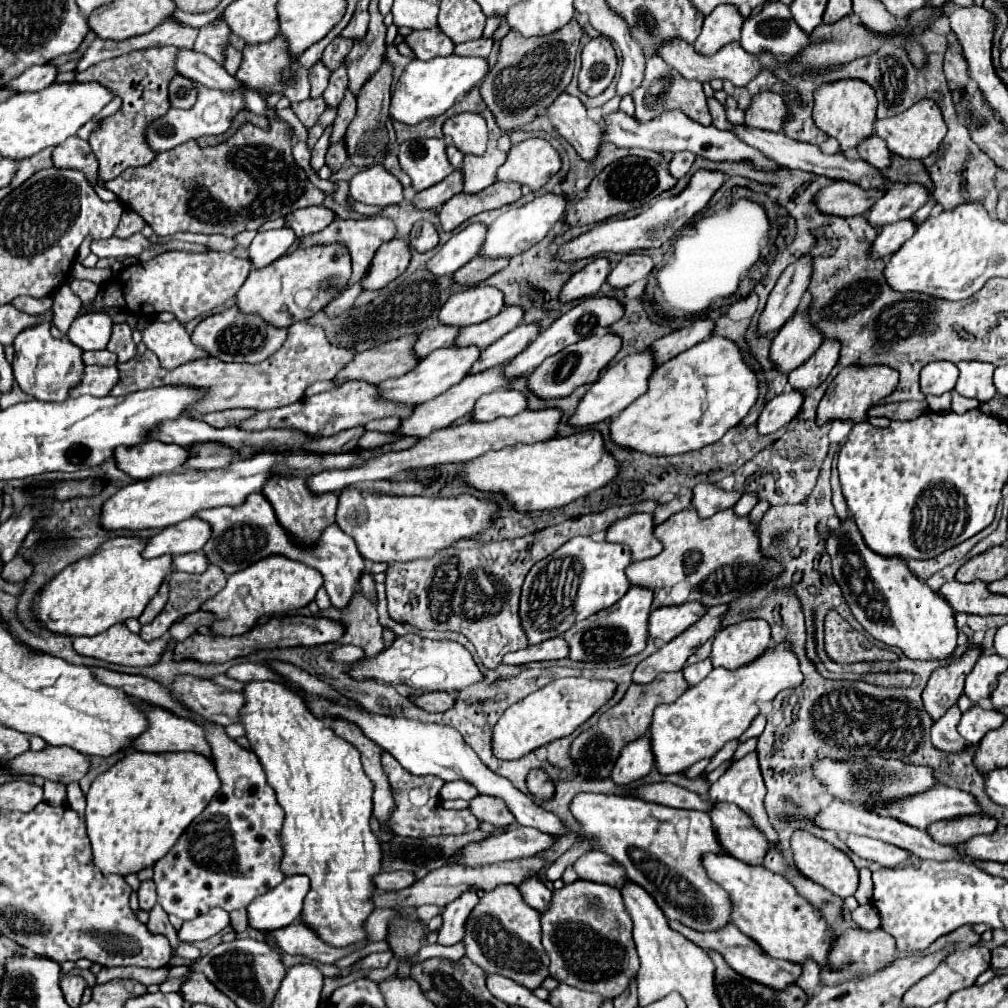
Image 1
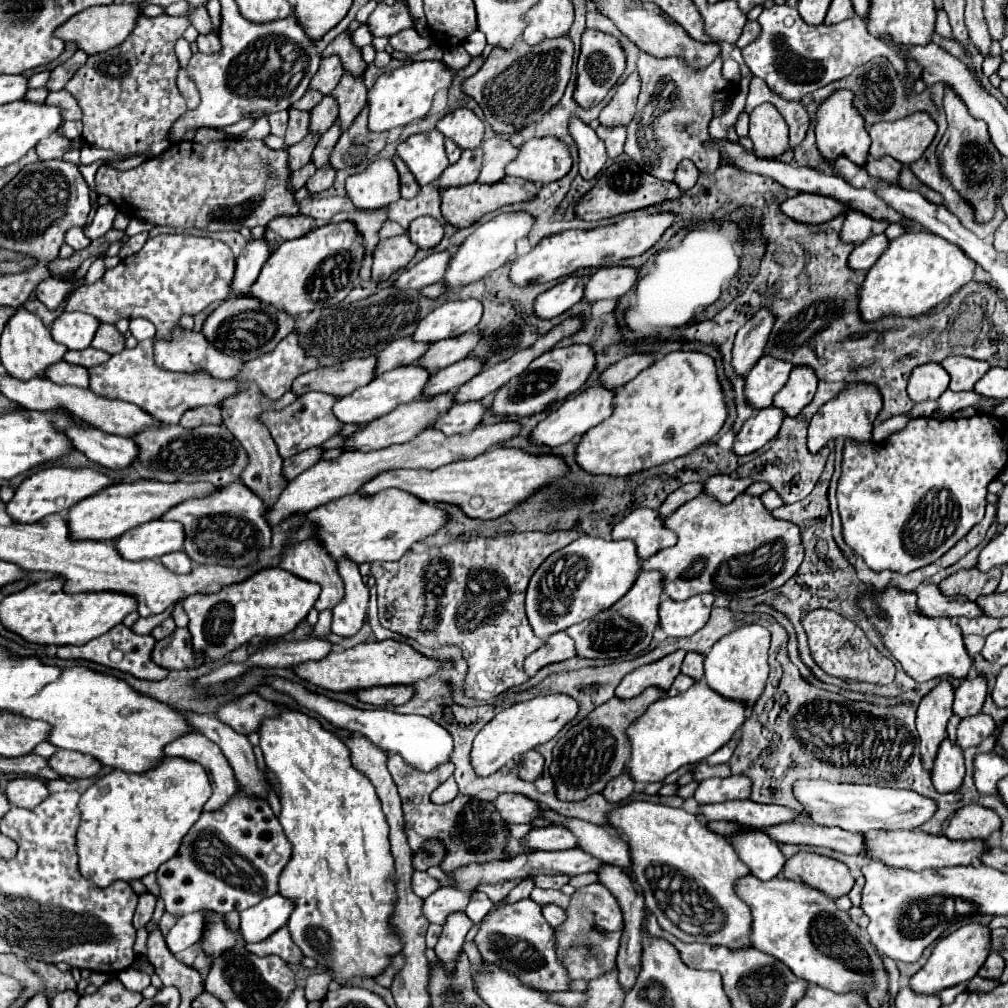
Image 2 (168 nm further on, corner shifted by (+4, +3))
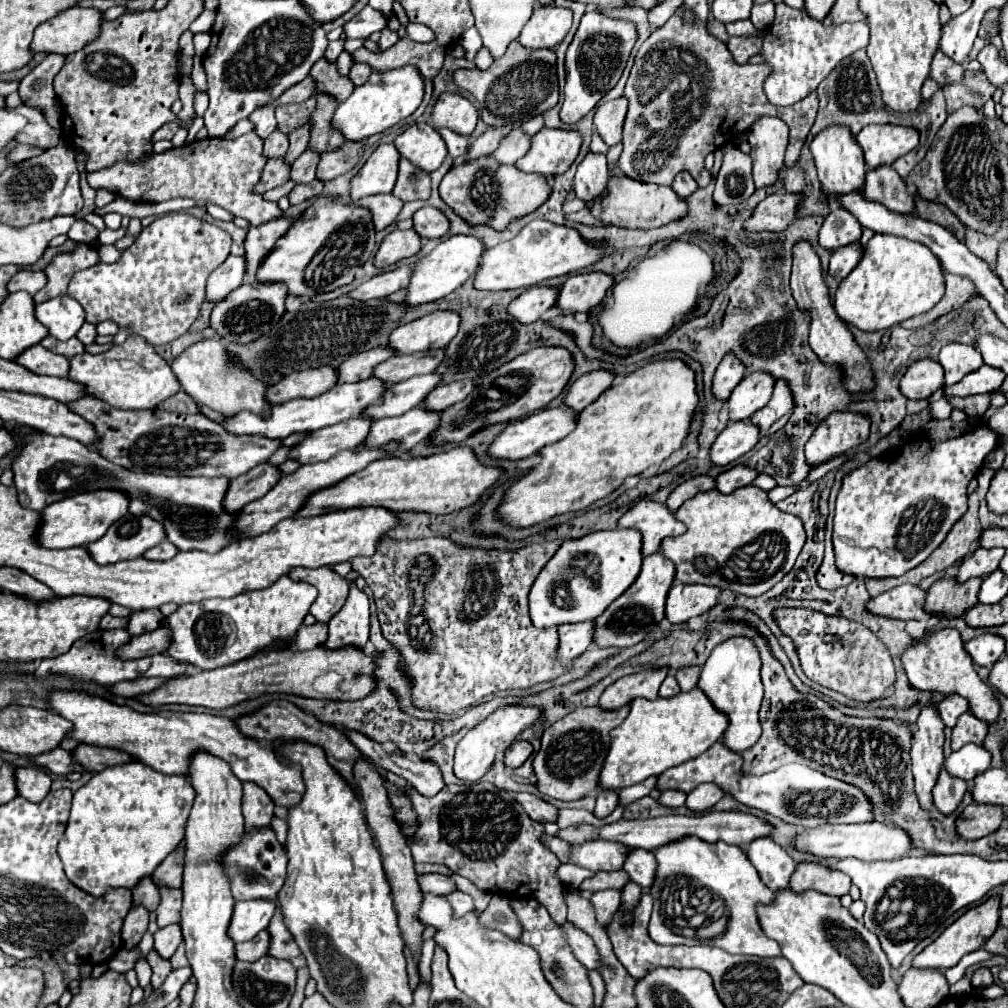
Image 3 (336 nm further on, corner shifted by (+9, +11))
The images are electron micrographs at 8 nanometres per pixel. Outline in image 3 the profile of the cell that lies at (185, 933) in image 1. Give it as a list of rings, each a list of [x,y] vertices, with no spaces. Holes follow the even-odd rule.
[[[170,924],[166,928],[160,928],[154,934],[154,948],[162,958],[170,958],[176,952],[180,942],[182,942],[182,932],[180,932],[178,924]]]

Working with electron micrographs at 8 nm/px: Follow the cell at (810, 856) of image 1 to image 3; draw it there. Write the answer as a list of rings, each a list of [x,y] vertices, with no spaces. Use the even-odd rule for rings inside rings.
[[[800,862],[796,864],[794,876],[790,878],[790,888],[794,892],[802,890],[818,890],[830,896],[844,896],[850,890],[850,876],[844,872],[826,868],[820,862]]]

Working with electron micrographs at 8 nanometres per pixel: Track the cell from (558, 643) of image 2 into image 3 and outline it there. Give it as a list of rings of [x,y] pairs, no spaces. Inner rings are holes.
[[[592,622],[558,626],[558,660],[562,660],[562,664],[572,662],[592,644],[592,626]]]

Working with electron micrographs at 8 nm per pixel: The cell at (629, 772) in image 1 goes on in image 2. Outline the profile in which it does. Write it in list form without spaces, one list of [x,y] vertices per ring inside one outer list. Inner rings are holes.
[[[619,774],[615,780],[611,780],[611,784],[607,784],[607,788],[601,792],[605,796],[607,802],[611,804],[619,804],[623,800],[627,800],[633,794],[633,786],[631,780],[627,780],[627,776]]]

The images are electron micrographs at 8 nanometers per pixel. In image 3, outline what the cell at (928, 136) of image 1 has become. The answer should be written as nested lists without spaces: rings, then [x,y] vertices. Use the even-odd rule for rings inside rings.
[[[870,124],[856,136],[870,168],[892,164],[918,146],[918,130],[896,124]]]

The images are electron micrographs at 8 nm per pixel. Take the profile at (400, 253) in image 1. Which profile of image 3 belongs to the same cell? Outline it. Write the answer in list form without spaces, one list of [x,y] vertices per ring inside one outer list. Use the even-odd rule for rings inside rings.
[[[394,230],[394,232],[386,234],[386,238],[382,240],[382,244],[374,256],[374,266],[384,270],[402,258],[414,256],[422,246],[420,240],[422,238],[414,230],[404,230],[404,232]]]

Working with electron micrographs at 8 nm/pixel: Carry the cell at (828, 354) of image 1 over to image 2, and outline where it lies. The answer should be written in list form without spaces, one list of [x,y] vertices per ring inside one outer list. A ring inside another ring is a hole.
[[[793,368],[787,384],[775,396],[773,406],[783,410],[785,416],[795,418],[813,400],[815,390],[817,390],[815,372],[811,372],[811,368]]]

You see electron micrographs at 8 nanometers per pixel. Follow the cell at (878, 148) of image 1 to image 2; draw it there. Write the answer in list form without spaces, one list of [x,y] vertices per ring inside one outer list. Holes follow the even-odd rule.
[[[885,156],[883,160],[867,160],[865,170],[869,172],[869,176],[879,178],[887,184],[897,184],[899,180],[899,172],[901,172],[901,164],[897,160],[893,160],[891,156]]]

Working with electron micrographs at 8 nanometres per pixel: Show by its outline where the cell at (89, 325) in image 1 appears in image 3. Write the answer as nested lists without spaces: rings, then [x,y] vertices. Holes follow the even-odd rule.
[[[58,296],[36,306],[36,318],[62,342],[74,338],[84,324],[82,306],[70,296]]]

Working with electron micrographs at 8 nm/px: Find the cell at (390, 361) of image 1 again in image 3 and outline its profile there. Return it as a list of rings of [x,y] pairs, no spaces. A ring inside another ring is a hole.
[[[332,366],[308,368],[284,376],[278,384],[268,386],[266,398],[272,404],[284,404],[294,398],[314,398],[338,384],[338,370]]]

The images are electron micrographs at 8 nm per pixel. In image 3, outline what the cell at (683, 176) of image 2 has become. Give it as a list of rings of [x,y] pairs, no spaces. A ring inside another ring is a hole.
[[[680,172],[680,176],[674,178],[672,188],[674,188],[674,192],[676,192],[680,198],[686,198],[686,196],[690,196],[690,194],[698,188],[698,184],[696,184],[696,180],[690,176],[690,172]]]

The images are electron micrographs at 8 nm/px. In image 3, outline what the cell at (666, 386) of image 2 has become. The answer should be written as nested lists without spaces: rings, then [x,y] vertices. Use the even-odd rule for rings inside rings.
[[[680,358],[648,362],[640,370],[628,374],[620,384],[610,386],[610,390],[606,390],[596,402],[584,408],[578,416],[576,428],[566,438],[542,448],[542,462],[506,492],[498,508],[500,518],[514,526],[530,526],[556,514],[578,512],[590,506],[594,500],[608,496],[626,476],[642,474],[648,466],[664,462],[674,450],[678,450],[690,434],[696,408],[696,374],[688,364],[684,364]]]

